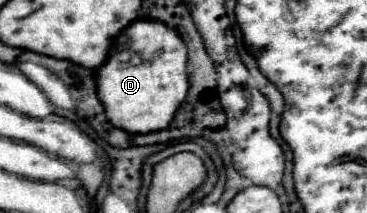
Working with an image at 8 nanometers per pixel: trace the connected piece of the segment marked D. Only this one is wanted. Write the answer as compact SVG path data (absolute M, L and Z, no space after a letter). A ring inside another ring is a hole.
M137 19L119 35L125 35L123 49L119 51L119 37L117 37L111 47L109 59L97 69L97 95L105 107L105 115L111 121L111 125L127 133L161 131L171 123L177 107L183 103L189 89L187 45L177 35L175 29L159 21ZM137 37L145 41L135 43ZM137 49L151 53L153 59L149 55L145 57L137 55L135 53Z

